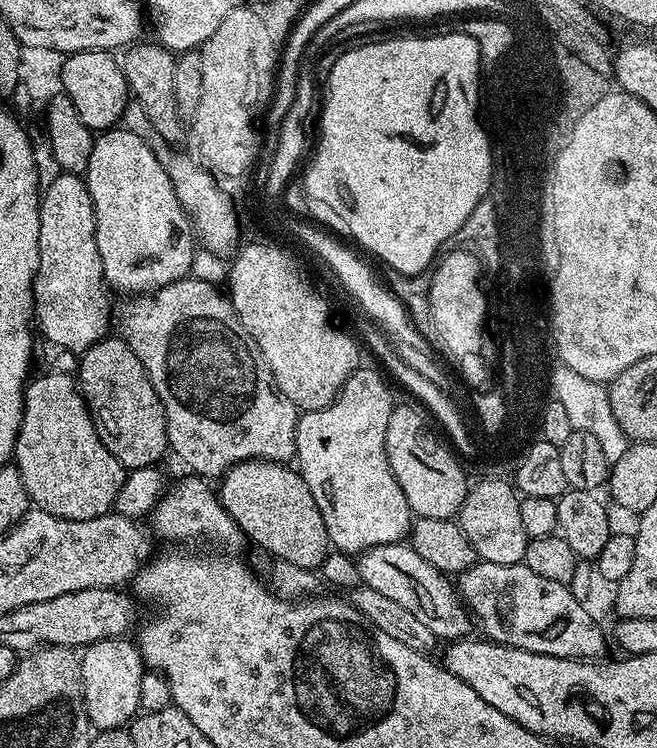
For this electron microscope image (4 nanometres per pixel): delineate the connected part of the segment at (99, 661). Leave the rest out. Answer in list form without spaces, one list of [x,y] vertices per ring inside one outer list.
[[[128,638],[99,640],[87,645],[78,659],[89,725],[96,730],[125,727],[140,712],[138,690],[142,686],[146,665],[140,658],[137,645],[133,641],[131,644]]]

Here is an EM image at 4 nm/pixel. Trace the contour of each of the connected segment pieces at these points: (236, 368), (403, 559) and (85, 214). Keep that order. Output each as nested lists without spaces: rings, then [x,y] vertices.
[[[185,278],[175,280],[174,283],[168,284],[165,288],[159,288],[151,294],[133,295],[129,300],[132,301],[124,308],[124,317],[121,318],[120,329],[118,329],[119,335],[130,346],[130,350],[134,350],[134,354],[138,354],[138,362],[142,362],[142,366],[146,370],[146,374],[164,407],[168,447],[171,455],[176,455],[189,468],[187,470],[189,473],[201,478],[219,478],[228,469],[242,463],[243,460],[288,462],[295,457],[298,409],[290,402],[290,398],[286,398],[286,394],[282,394],[282,390],[278,390],[278,386],[274,382],[274,374],[270,374],[270,366],[266,366],[260,348],[254,342],[254,338],[250,338],[250,334],[246,334],[231,300],[217,285],[207,284],[195,278]]]
[[[379,544],[359,553],[358,565],[363,587],[378,590],[382,598],[390,598],[393,602],[398,602],[398,606],[410,610],[410,614],[414,614],[414,618],[423,622],[426,630],[433,632],[441,641],[465,639],[471,633],[468,631],[474,628],[470,613],[461,604],[449,577],[434,570],[430,562],[422,562],[422,557],[414,554],[411,544]]]
[[[62,172],[40,198],[38,270],[32,283],[32,315],[39,335],[41,332],[54,347],[65,348],[68,352],[82,354],[90,350],[90,346],[105,339],[110,332],[108,323],[112,320],[112,304],[108,295],[110,289],[104,282],[102,258],[98,254],[94,202],[90,198],[90,190],[84,176]]]

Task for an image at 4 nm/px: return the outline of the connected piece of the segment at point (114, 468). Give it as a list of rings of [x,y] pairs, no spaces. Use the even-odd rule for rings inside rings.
[[[48,372],[29,379],[24,389],[24,413],[16,439],[14,467],[22,474],[29,501],[39,511],[67,520],[107,516],[115,509],[126,470],[106,450],[92,421],[75,375]]]

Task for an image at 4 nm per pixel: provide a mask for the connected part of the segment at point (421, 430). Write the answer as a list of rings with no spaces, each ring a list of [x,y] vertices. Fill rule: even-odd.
[[[397,403],[393,407],[390,426],[384,435],[390,470],[398,486],[402,486],[402,494],[416,516],[451,520],[459,513],[468,493],[470,480],[464,477],[451,450],[436,437],[437,429],[430,423],[429,417],[415,403],[407,403]]]

